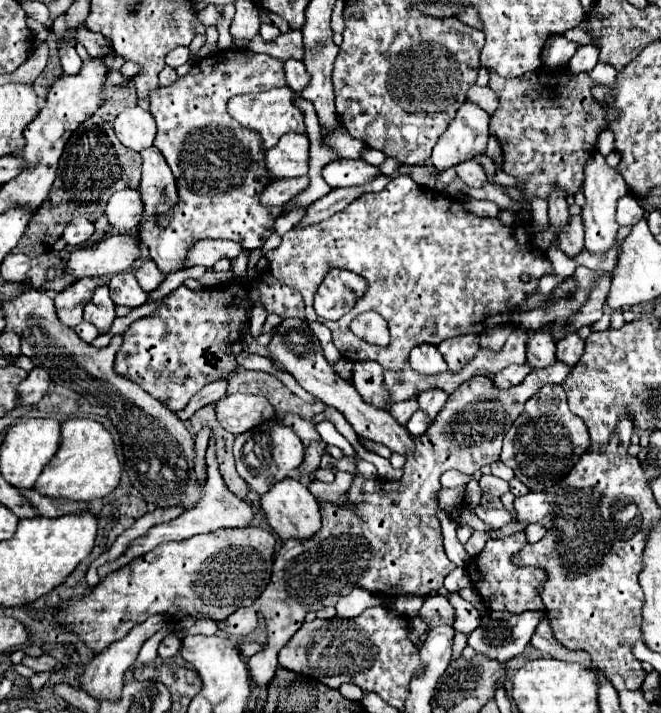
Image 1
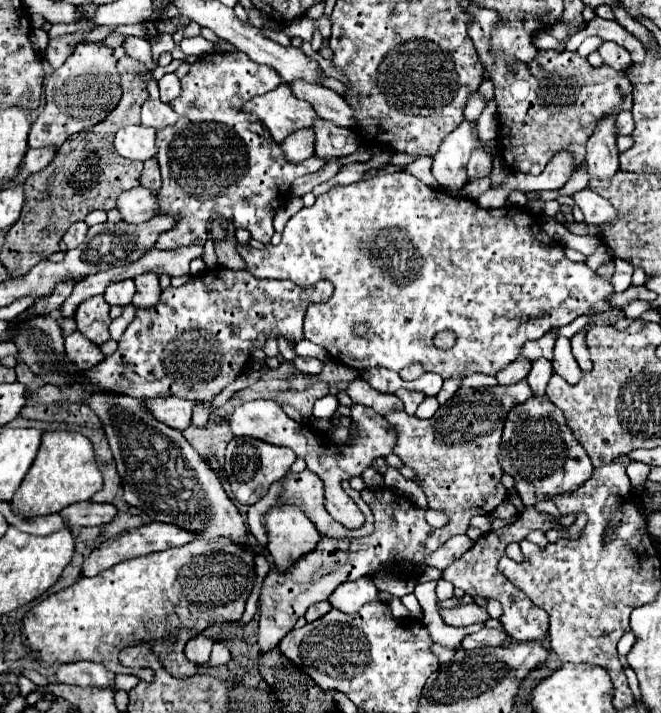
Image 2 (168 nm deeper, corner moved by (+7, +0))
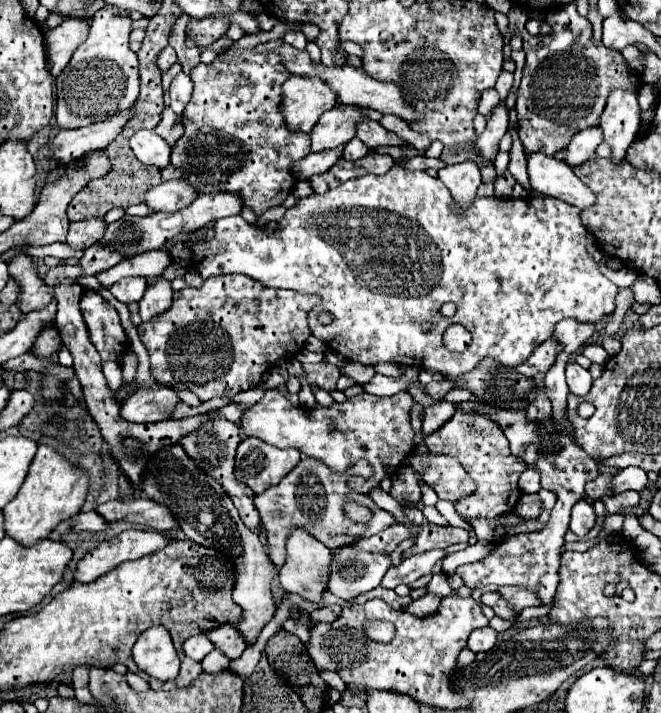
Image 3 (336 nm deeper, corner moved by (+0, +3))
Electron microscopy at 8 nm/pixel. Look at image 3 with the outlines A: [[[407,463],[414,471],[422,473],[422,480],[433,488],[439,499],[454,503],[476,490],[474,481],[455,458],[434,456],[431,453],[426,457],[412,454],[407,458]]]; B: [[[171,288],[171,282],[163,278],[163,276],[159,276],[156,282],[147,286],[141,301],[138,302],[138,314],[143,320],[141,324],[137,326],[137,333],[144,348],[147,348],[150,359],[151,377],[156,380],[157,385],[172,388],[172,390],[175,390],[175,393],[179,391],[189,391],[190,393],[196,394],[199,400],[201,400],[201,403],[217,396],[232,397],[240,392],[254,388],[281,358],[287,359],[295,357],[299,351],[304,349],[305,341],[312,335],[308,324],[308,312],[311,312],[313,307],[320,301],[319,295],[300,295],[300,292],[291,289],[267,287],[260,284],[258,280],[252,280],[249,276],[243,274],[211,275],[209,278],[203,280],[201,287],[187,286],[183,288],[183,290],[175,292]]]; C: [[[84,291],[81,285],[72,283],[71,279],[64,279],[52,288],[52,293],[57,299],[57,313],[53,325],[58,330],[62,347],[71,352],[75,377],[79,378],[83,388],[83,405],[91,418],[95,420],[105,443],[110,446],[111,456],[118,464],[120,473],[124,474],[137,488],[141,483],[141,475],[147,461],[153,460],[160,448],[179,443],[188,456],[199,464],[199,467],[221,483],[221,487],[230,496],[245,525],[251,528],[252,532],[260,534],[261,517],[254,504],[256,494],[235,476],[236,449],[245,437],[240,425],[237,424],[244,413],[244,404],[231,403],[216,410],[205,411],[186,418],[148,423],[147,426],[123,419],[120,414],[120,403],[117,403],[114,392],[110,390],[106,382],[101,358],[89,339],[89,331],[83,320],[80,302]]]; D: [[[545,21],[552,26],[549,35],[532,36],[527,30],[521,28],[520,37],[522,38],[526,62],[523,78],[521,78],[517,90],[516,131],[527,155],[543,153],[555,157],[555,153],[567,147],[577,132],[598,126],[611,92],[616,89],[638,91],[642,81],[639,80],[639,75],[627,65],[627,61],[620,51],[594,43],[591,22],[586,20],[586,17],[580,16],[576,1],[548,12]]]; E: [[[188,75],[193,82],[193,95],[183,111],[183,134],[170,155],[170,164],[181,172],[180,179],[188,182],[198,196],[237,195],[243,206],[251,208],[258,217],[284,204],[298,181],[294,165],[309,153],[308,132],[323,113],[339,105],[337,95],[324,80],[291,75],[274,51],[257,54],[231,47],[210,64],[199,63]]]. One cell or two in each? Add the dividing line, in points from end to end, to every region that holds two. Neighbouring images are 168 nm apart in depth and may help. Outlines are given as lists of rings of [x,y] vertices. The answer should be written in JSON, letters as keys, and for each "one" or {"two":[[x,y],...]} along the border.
{"A":"one","B":{"two":[[173,291],[170,305],[160,313],[142,322]]},"C":{"two":[[236,423],[229,419],[215,417],[205,421],[195,431],[184,435],[178,442]]},"D":"one","E":{"two":[[292,75],[281,84],[279,111],[284,125],[292,132],[307,133]]}}

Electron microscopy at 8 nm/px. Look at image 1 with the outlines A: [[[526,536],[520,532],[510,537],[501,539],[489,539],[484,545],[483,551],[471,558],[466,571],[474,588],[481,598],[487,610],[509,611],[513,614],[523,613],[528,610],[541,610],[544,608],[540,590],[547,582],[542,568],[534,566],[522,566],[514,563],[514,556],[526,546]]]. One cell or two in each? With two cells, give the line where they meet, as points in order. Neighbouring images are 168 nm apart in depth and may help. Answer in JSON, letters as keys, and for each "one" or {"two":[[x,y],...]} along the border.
{"A":"one"}

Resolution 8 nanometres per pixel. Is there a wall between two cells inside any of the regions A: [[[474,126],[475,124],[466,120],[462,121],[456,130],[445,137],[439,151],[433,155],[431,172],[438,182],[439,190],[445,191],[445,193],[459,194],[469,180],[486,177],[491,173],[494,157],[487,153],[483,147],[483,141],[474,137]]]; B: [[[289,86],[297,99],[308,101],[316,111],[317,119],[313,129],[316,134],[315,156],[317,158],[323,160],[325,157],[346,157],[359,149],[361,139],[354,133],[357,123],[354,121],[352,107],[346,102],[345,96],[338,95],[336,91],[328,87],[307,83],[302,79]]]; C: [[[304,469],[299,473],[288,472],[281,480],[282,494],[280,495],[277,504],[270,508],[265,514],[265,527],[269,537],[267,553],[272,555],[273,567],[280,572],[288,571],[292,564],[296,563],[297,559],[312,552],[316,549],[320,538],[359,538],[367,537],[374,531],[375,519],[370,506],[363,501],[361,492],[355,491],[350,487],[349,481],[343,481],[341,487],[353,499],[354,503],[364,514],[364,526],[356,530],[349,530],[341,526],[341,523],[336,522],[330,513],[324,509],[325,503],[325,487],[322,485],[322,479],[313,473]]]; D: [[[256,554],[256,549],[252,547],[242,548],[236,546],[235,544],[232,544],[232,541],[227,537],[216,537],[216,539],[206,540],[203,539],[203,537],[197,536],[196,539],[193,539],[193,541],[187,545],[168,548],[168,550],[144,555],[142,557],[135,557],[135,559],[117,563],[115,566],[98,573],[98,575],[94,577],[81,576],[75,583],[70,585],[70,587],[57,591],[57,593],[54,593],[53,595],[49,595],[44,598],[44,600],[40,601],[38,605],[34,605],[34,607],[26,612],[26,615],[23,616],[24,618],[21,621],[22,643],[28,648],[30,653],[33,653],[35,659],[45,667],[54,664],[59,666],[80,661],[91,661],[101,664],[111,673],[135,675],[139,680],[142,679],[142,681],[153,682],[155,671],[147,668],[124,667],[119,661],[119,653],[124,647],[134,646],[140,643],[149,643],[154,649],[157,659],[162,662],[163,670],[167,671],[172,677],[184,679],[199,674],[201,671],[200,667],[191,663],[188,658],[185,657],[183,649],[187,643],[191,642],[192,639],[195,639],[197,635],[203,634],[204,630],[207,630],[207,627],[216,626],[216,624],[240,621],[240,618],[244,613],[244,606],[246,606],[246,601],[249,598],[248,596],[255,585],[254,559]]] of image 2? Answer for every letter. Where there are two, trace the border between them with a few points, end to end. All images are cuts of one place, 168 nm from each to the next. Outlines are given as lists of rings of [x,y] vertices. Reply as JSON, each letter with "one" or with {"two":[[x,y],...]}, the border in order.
{"A":{"two":[[482,147],[479,146],[470,153],[466,164],[466,173],[469,179]]},"B":{"two":[[317,116],[335,124],[353,131]]},"C":{"two":[[276,505],[292,504],[296,506],[311,521],[321,537]]},"D":"one"}

